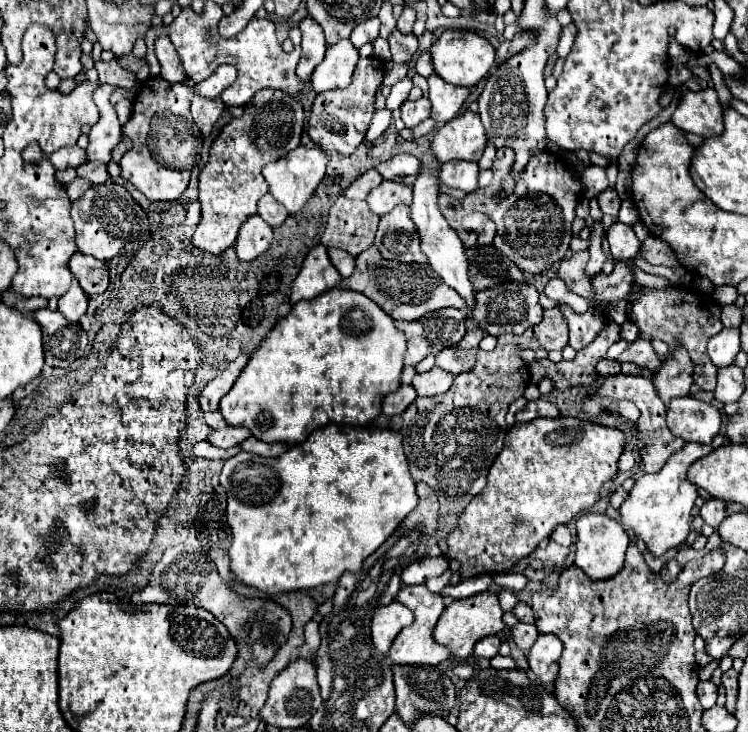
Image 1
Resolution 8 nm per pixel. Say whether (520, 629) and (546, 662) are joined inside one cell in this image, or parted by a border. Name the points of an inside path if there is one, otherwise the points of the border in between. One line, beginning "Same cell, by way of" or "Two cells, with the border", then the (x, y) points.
Two cells, with the border (527, 655), (529, 654), (531, 647), (533, 647), (535, 641), (537, 640), (537, 637), (540, 634)

